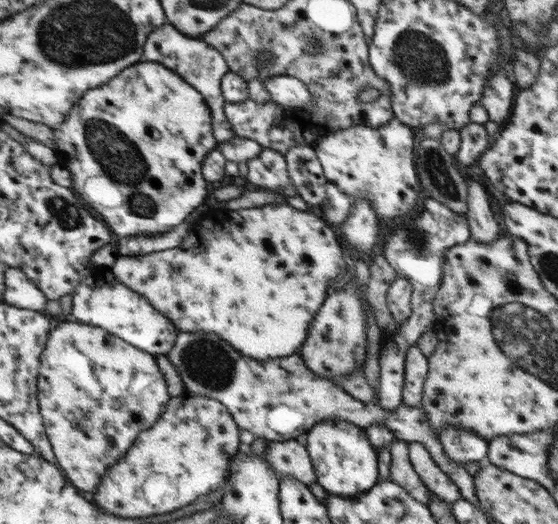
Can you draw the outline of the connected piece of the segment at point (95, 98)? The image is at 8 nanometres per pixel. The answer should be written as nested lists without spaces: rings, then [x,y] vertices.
[[[142,61],[124,69],[117,78],[106,83],[106,87],[98,87],[87,91],[82,96],[81,101],[74,106],[69,118],[58,129],[53,130],[53,135],[60,157],[59,162],[69,170],[70,177],[73,180],[72,189],[118,235],[128,237],[128,235],[138,235],[138,233],[164,234],[169,232],[176,225],[184,223],[194,213],[194,209],[202,206],[205,203],[204,199],[208,197],[208,180],[205,178],[203,166],[207,155],[219,147],[213,132],[213,116],[210,113],[209,104],[206,103],[205,96],[201,92],[198,92],[190,83],[187,83],[176,71],[162,63]]]

